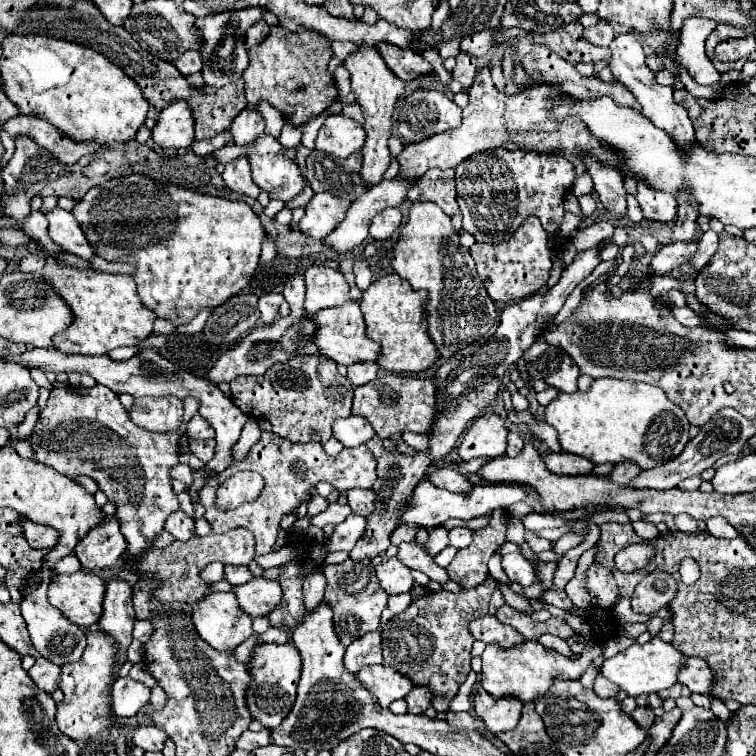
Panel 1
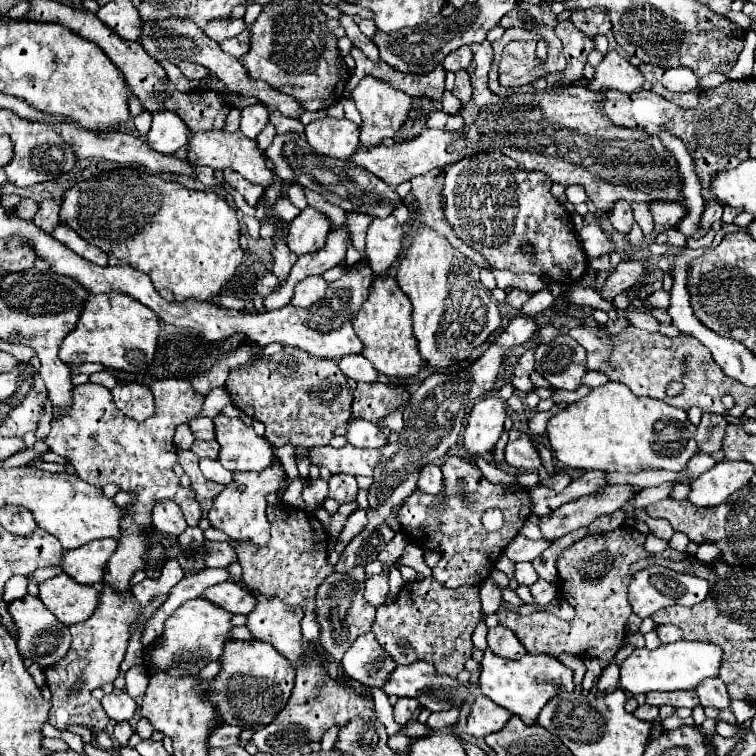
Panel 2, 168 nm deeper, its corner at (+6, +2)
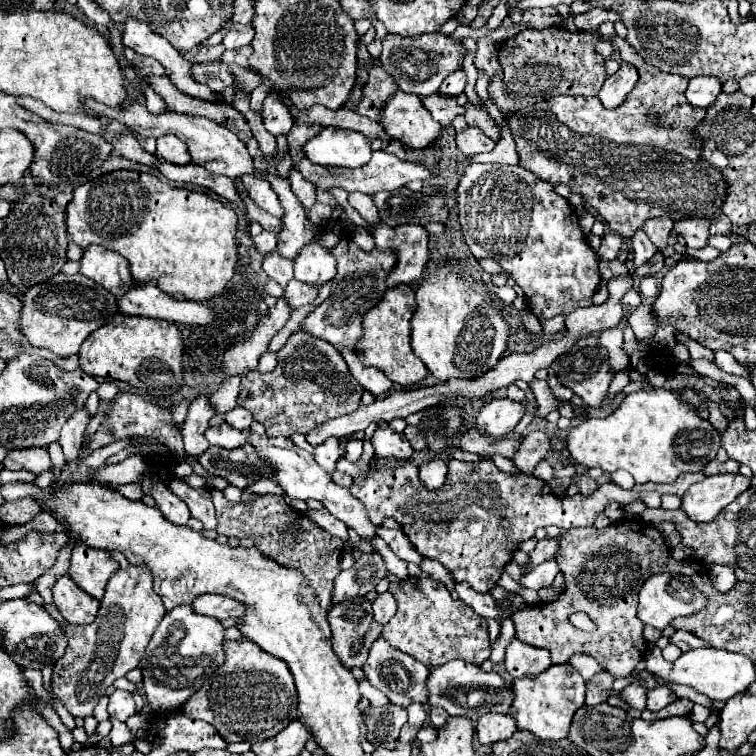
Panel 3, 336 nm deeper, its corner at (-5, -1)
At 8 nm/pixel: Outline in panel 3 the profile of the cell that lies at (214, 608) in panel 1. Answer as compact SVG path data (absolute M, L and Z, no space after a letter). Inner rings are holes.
M177 606L175 610L169 610L159 622L139 662L143 688L151 710L179 710L179 706L195 694L203 680L209 678L223 662L223 626L219 620L195 614L191 606Z

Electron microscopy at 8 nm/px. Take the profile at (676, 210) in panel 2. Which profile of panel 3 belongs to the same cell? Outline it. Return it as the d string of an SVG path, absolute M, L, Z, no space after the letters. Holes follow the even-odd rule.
M685 218L675 222L673 226L683 238L689 248L705 248L709 240L709 218Z

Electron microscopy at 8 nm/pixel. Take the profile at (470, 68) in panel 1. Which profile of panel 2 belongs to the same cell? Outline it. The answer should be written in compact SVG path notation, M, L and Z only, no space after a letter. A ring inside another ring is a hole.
M460 71L456 73L456 83L454 83L454 89L452 93L462 101L466 103L472 95L472 85L470 85L470 79L468 79L468 71Z

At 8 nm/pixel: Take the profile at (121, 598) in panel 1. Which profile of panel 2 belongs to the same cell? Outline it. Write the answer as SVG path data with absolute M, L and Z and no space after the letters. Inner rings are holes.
M158 379L154 381L150 387L156 401L156 415L150 417L144 423L136 423L134 419L128 419L116 405L112 399L112 393L96 383L84 383L84 385L74 385L72 391L72 403L68 405L68 409L60 409L60 415L52 419L52 429L48 433L48 437L44 439L50 447L50 451L54 451L56 455L64 457L68 461L70 467L74 467L74 471L80 475L80 479L84 479L86 483L94 485L94 487L104 487L104 485L118 485L124 493L134 497L134 503L126 505L126 515L122 517L122 533L118 539L118 549L112 553L106 571L104 571L104 579L102 585L110 587L112 591L116 591L118 595L124 595L130 591L130 579L134 577L134 573L138 569L144 569L144 555L148 553L150 547L150 531L152 531L152 507L156 501L160 499L172 499L174 503L178 503L184 515L187 525L198 525L198 519L202 517L200 505L194 497L192 489L184 489L180 485L180 479L174 475L173 466L178 461L176 455L176 447L172 443L174 431L180 423L188 423L194 417L200 415L202 405L204 405L204 395L196 395L194 387L190 381L184 379Z

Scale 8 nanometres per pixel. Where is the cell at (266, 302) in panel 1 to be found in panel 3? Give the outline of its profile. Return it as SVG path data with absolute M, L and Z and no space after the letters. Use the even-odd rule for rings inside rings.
M277 250L265 256L263 260L263 270L269 278L273 278L279 286L287 286L287 282L293 278L293 266L291 260L283 258Z

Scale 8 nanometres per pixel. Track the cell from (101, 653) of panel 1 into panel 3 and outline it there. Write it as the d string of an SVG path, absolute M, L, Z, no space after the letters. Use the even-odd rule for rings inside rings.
M129 564L127 568L119 568L109 578L107 588L105 588L105 596L101 600L101 608L97 612L97 618L91 624L87 624L87 626L67 624L63 628L63 632L67 636L67 650L65 650L63 658L59 658L59 660L71 660L71 662L69 664L57 664L53 668L51 690L65 704L65 708L71 712L71 716L75 716L75 718L91 716L99 698L113 684L113 680L119 678L119 676L125 676L129 670L137 668L139 658L143 656L147 642L151 640L151 634L155 632L155 626L159 626L165 612L167 610L163 610L161 598L153 590L153 578L151 578L151 572L147 572L147 566Z

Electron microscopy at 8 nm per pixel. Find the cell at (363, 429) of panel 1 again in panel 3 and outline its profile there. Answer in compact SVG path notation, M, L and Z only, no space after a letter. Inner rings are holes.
M391 426L377 428L371 442L373 442L373 448L375 448L375 456L379 456L379 458L409 460L415 454L415 450L407 442L407 438L399 432L395 432Z

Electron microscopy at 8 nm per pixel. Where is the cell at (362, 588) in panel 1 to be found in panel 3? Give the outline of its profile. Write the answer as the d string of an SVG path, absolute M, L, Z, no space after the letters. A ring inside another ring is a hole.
M367 598L345 600L331 608L329 624L333 632L333 650L347 668L361 668L369 656L371 644L381 636L381 624L373 620Z

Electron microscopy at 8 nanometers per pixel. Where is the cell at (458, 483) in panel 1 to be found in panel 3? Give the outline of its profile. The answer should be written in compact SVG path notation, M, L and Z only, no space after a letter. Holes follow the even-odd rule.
M429 460L429 462L419 464L419 480L429 490L441 488L445 484L445 476L447 476L447 462L445 460Z

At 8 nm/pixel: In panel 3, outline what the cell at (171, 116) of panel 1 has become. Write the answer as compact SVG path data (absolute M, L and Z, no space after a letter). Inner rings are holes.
M173 134L157 138L157 152L155 152L155 156L159 156L161 160L165 160L169 164L179 164L179 166L191 164L191 156L189 156L187 144L181 142Z

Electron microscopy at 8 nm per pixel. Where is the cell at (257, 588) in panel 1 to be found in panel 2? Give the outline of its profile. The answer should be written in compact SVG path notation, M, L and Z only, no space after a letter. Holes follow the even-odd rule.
M224 581L214 587L208 587L208 591L204 591L202 597L234 615L236 613L248 615L256 605L256 597L252 595L252 591L236 581Z

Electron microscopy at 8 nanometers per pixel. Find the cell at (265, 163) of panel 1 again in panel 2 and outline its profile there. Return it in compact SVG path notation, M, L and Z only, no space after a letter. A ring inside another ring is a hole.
M208 131L208 133L192 133L188 141L188 159L196 165L208 165L212 169L234 169L250 183L268 187L272 183L272 169L266 165L264 153L258 149L254 139L248 139L244 133L224 133L224 131Z

